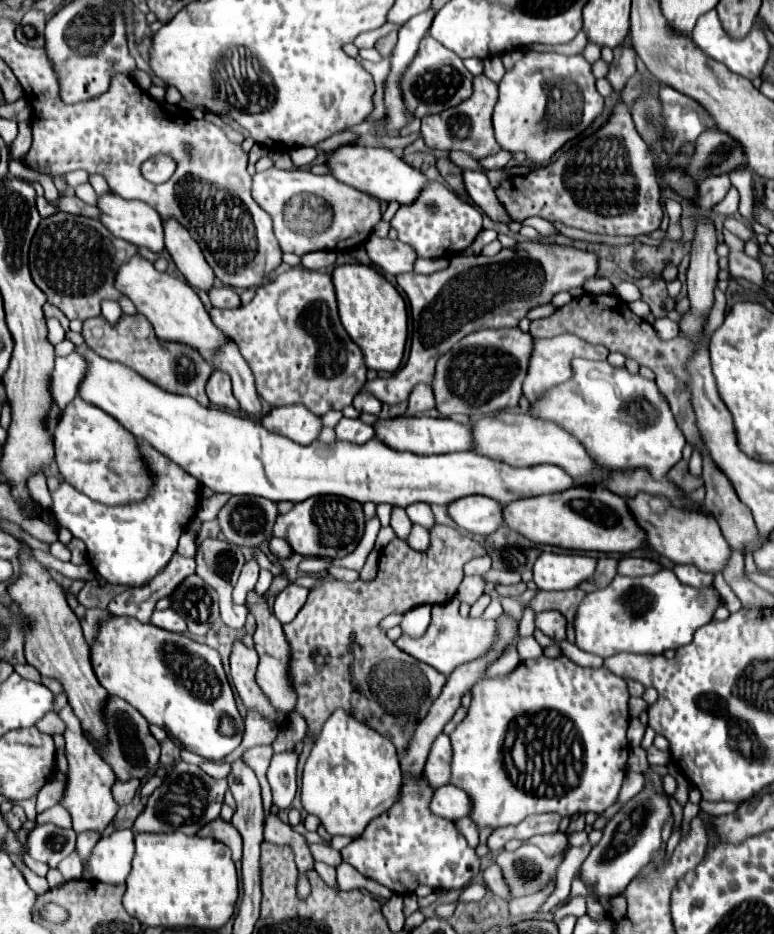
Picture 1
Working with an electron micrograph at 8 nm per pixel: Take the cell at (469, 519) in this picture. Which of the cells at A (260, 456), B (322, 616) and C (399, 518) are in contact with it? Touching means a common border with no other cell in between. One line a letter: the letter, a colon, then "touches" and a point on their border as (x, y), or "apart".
A: touches (477, 494)
B: touches (464, 531)
C: apart

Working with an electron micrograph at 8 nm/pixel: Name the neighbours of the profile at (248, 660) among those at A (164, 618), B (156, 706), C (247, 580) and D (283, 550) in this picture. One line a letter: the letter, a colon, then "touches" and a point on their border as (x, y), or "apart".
A: apart
B: touches (231, 686)
C: apart
D: apart

